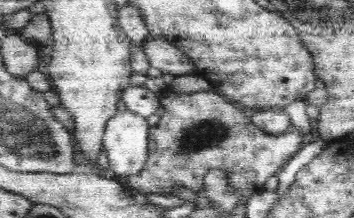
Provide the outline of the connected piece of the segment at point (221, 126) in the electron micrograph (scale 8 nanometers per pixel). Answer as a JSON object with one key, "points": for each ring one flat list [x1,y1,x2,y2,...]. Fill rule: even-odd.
{"points":[[164,90,159,97,165,110,159,123,150,128,148,160,139,174,129,176,130,188,135,192,171,192,169,184,181,184,193,192,204,190,203,176,219,168,226,172,228,184,241,196,253,196,264,190,269,176,279,170,303,148,302,130,291,126,283,135,261,131,245,116,241,108,215,90,176,94]]}

